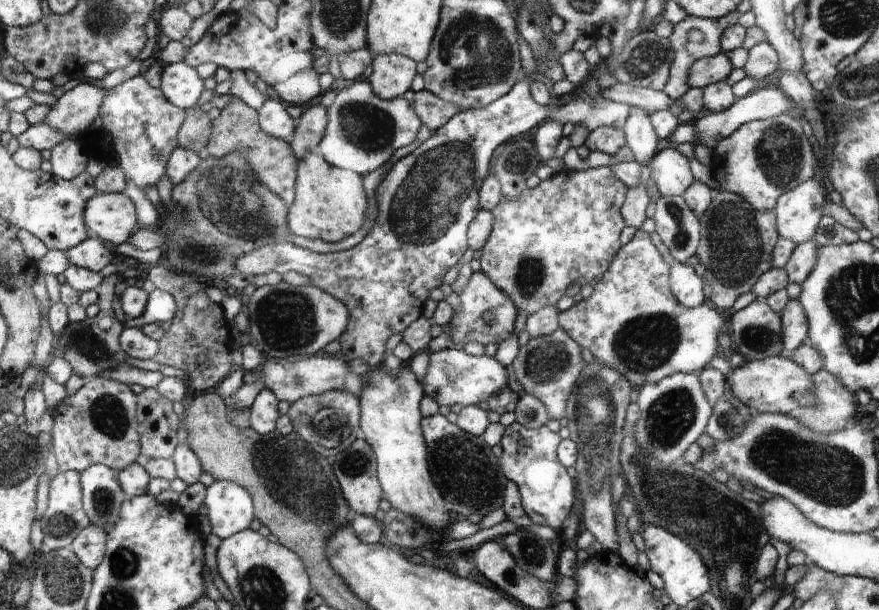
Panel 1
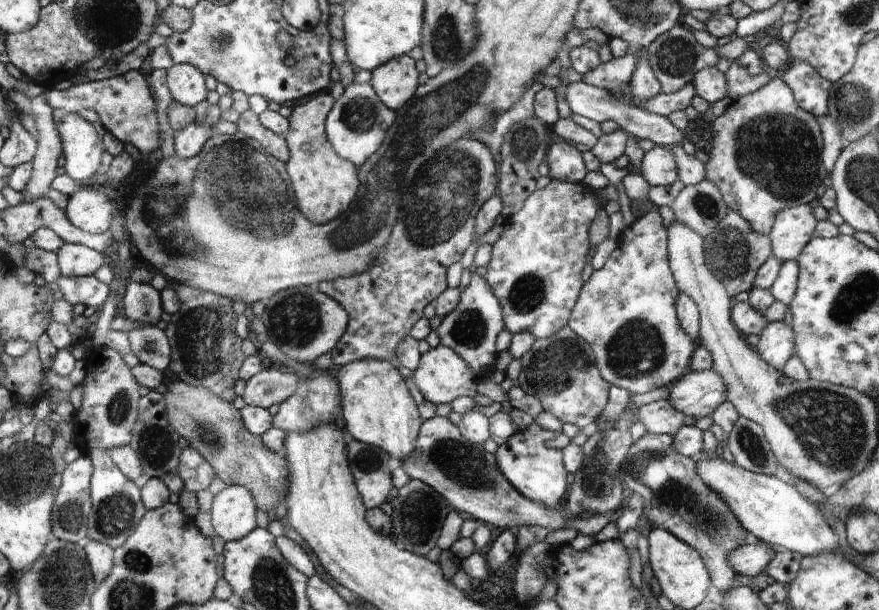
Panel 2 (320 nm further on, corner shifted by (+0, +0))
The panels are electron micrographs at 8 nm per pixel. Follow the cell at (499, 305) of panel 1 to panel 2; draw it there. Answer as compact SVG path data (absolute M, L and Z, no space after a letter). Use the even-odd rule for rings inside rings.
M475 272L471 274L470 284L461 292L459 303L442 319L437 331L440 342L467 361L478 381L490 381L496 376L496 368L500 368L500 348L496 348L496 344L500 344L506 327L503 305L486 279Z

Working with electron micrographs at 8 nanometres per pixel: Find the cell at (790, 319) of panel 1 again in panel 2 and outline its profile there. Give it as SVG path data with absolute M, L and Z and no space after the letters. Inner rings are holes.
M783 320L766 323L759 334L759 355L775 369L782 370L788 359L795 355L795 337L796 332Z

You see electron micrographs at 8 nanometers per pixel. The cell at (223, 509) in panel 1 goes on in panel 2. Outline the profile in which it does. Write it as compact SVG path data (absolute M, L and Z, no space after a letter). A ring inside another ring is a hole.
M227 485L213 496L211 523L225 541L244 539L256 528L256 503L251 491L242 485Z

